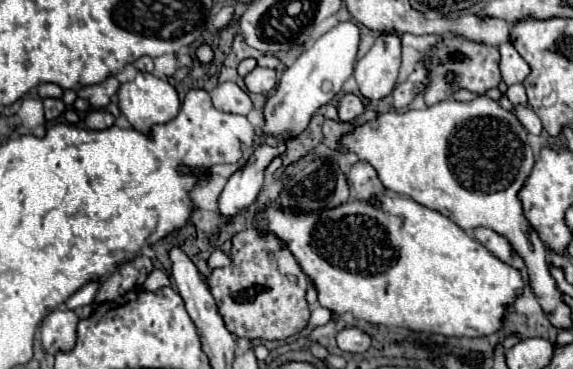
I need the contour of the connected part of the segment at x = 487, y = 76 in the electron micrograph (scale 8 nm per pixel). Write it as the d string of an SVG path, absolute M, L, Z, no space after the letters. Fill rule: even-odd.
M454 33L444 35L436 45L432 45L428 55L424 57L424 63L426 63L426 71L430 71L430 83L424 89L424 103L428 107L452 97L452 93L456 93L460 89L466 89L476 95L486 95L486 91L490 91L502 83L502 75L500 75L500 67L498 67L498 63L500 63L498 47L474 43L474 41L458 37ZM446 71L450 71L454 75L454 83L450 83L450 79L446 79Z

